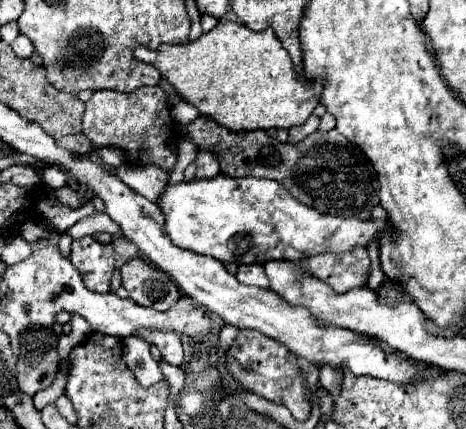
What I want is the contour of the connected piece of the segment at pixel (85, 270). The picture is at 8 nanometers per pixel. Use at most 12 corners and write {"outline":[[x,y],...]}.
{"outline":[[73,240],[71,264],[83,284],[111,292],[113,244]]}

